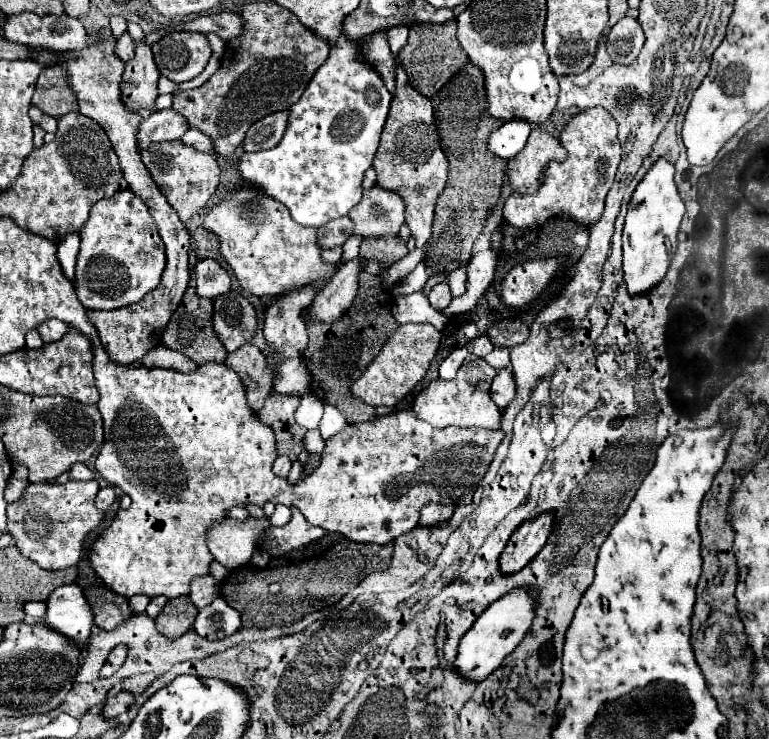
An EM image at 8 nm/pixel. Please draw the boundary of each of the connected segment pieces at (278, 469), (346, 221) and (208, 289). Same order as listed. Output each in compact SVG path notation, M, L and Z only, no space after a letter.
M279 455L279 457L275 459L275 463L273 463L273 471L275 471L279 477L287 477L289 471L291 471L291 461L289 461L289 457Z
M341 217L337 221L329 221L319 229L319 245L323 249L331 249L343 245L353 233L353 221L349 217Z
M213 259L199 261L195 265L195 289L199 297L213 299L229 291L231 277L229 273Z

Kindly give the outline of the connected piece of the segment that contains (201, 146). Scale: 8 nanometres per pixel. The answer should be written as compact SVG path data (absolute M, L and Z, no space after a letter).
M187 129L187 131L183 133L181 141L183 141L185 145L191 145L191 147L195 147L197 151L215 153L215 151L213 151L213 143L211 143L211 139L209 139L207 135L203 135L201 131L197 131L197 129Z

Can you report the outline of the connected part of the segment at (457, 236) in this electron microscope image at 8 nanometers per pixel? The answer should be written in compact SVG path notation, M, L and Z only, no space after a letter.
M467 61L433 97L435 123L439 131L441 149L449 161L447 185L437 199L433 235L425 243L427 247L427 267L429 273L451 273L457 267L469 263L471 247L475 237L487 223L489 209L497 205L503 183L505 183L505 161L489 153L487 139L489 133L503 125L495 117L489 117L485 101L485 79L481 69Z

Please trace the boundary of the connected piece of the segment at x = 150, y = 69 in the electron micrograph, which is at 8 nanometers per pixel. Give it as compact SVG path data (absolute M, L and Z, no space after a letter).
M129 23L127 33L137 43L137 49L135 49L135 57L125 63L125 71L121 77L123 105L127 109L133 109L135 113L141 109L157 111L157 107L155 107L155 99L159 95L157 81L161 75L159 75L157 65L153 61L151 47L143 43L145 33L141 31L139 25Z

